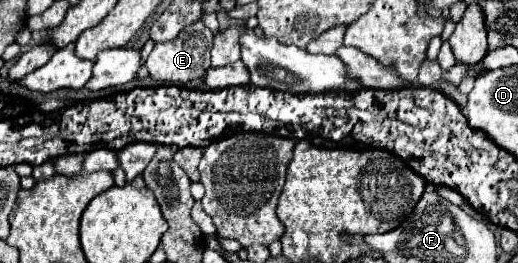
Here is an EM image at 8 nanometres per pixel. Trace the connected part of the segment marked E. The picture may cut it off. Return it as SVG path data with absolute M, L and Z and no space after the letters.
M192 23L180 31L180 35L172 41L156 43L152 53L146 59L146 69L150 71L150 77L158 81L160 85L188 85L190 81L198 81L206 75L210 67L210 49L212 49L212 31L202 23Z

